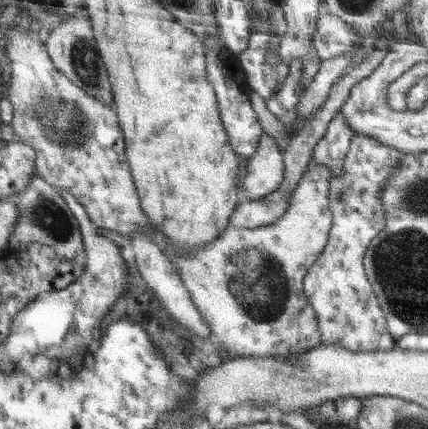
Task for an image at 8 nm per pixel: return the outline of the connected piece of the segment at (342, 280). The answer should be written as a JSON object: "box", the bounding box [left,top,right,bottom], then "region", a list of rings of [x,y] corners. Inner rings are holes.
{"box":[303,134,403,352],"region":[[[356,134],[345,155],[344,175],[330,180],[332,227],[326,247],[311,265],[303,281],[304,295],[314,309],[321,331],[319,344],[339,345],[361,352],[387,350],[396,345],[366,275],[363,257],[372,239],[386,227],[385,211],[379,197],[383,185],[398,168],[403,154],[376,138]]]}

